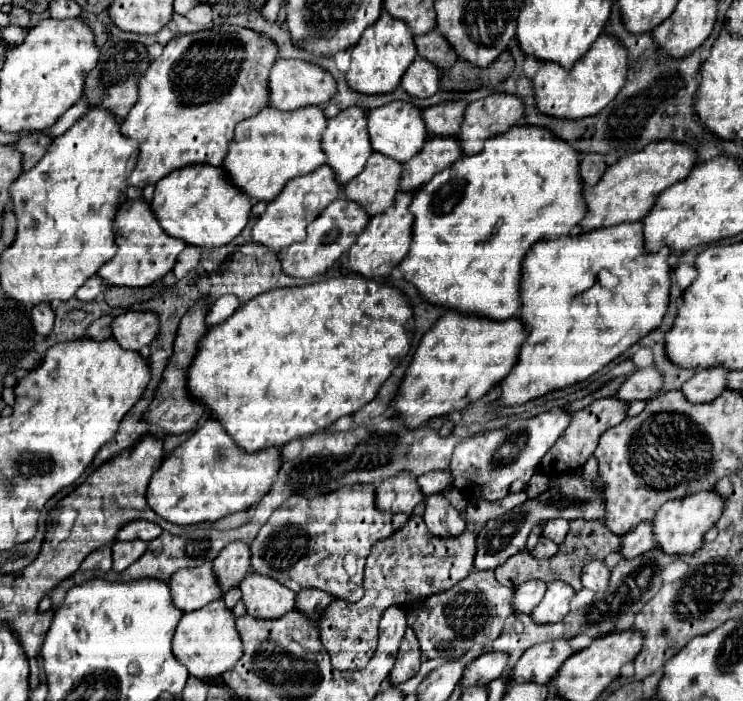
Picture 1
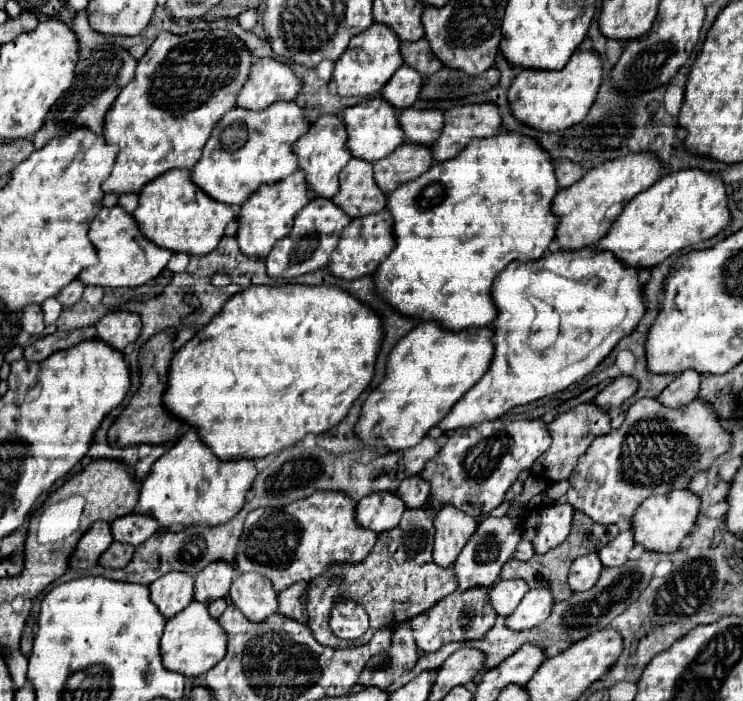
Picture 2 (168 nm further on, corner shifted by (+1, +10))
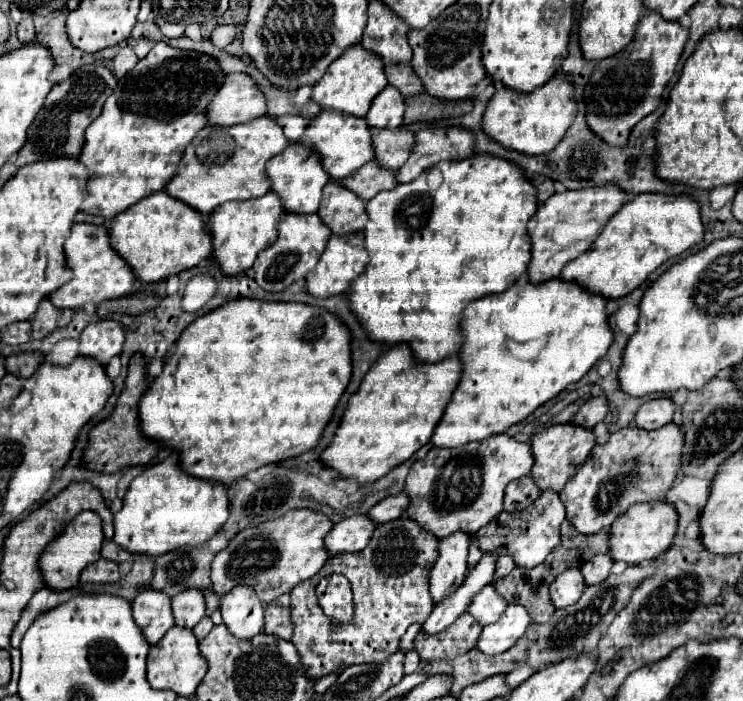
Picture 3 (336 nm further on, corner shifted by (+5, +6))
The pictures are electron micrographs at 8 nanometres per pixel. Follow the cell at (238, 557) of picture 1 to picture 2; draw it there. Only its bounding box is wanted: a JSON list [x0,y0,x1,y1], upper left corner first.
[193,564,239,604]

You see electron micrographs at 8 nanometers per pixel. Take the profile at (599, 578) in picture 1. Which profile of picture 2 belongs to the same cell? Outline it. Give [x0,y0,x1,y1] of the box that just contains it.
[567,554,603,592]

